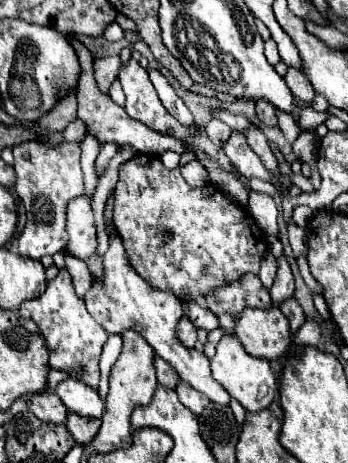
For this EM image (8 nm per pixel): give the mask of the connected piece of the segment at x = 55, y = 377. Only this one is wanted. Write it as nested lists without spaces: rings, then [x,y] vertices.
[[[50,369],[47,375],[47,387],[48,391],[55,391],[57,384],[61,381],[72,378],[69,372],[61,369]]]

